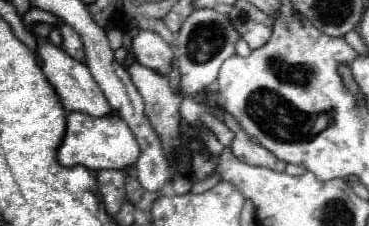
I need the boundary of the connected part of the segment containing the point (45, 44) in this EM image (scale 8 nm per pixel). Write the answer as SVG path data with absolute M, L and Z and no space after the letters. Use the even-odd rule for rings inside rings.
M37 39L37 45L39 45L37 47L37 55L43 59L43 73L45 73L47 81L53 85L61 105L67 111L81 111L81 113L87 113L91 117L105 117L105 115L111 113L111 107L109 107L103 91L95 83L95 79L91 77L91 71L87 69L85 63L75 61L61 47L55 47L47 39Z

